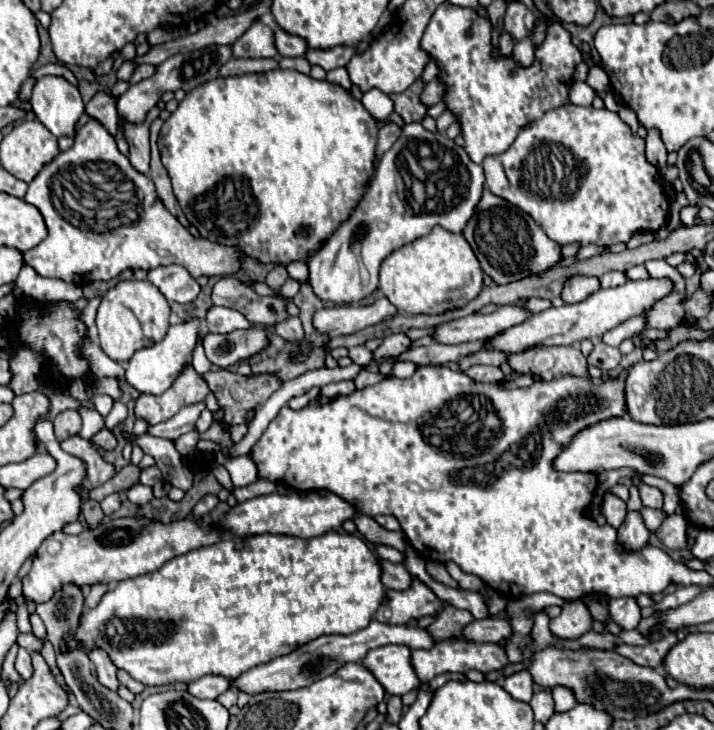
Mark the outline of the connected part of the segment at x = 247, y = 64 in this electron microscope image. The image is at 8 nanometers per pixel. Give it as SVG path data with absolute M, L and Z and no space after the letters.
M230 58L228 64L222 66L220 76L236 76L236 74L262 74L268 70L274 70L278 66L276 60L240 60L240 58Z

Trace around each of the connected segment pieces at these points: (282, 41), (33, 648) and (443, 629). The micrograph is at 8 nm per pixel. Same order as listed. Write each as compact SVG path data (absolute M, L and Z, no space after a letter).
M274 26L272 30L276 34L276 50L282 56L304 56L304 52L306 52L308 46L306 46L306 42L300 36L292 36L292 34L284 32L278 26Z
M32 632L30 634L18 634L16 644L22 646L22 648L26 648L28 652L40 652L42 646L44 646L44 642L40 638L36 638Z
M446 606L440 612L438 620L428 626L428 632L432 632L432 636L436 640L446 640L446 638L454 638L456 634L460 634L460 630L464 630L464 626L468 626L468 622L474 622L474 616L468 610L458 610L454 606Z

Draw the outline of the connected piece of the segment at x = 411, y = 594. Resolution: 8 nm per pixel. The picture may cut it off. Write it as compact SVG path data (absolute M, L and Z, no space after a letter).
M414 578L412 586L404 592L388 590L388 602L380 606L376 620L384 624L408 624L410 620L432 616L446 604L434 596L434 592Z

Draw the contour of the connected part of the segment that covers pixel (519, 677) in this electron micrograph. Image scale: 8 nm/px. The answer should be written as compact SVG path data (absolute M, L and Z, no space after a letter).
M518 670L516 674L508 674L508 678L502 680L502 688L512 694L516 700L530 702L532 692L534 692L534 682L528 670Z

